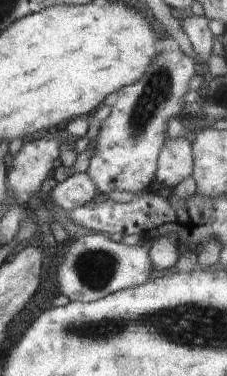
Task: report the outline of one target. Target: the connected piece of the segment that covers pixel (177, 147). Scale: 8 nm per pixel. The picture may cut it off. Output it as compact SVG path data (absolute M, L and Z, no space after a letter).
M184 137L166 138L157 161L156 184L175 188L193 172L191 143Z

